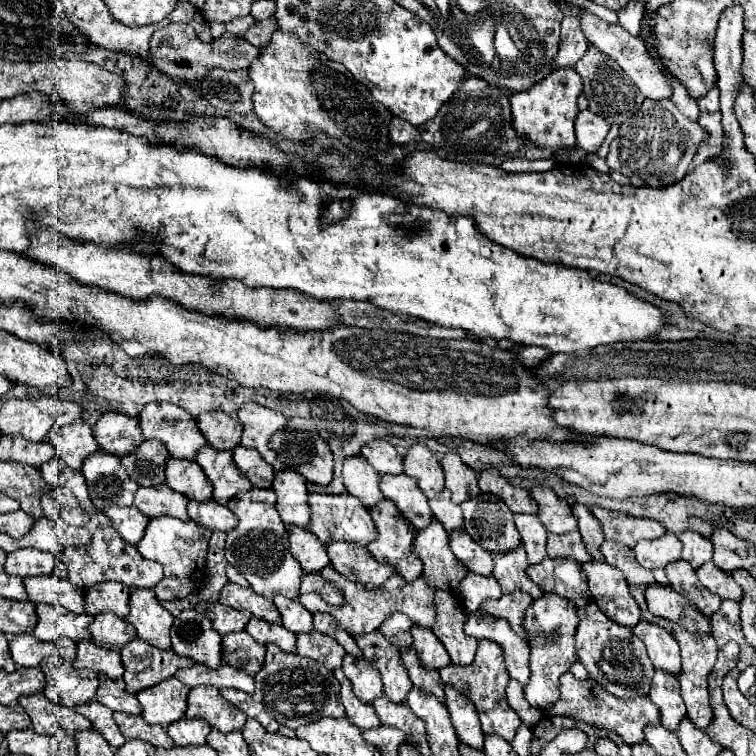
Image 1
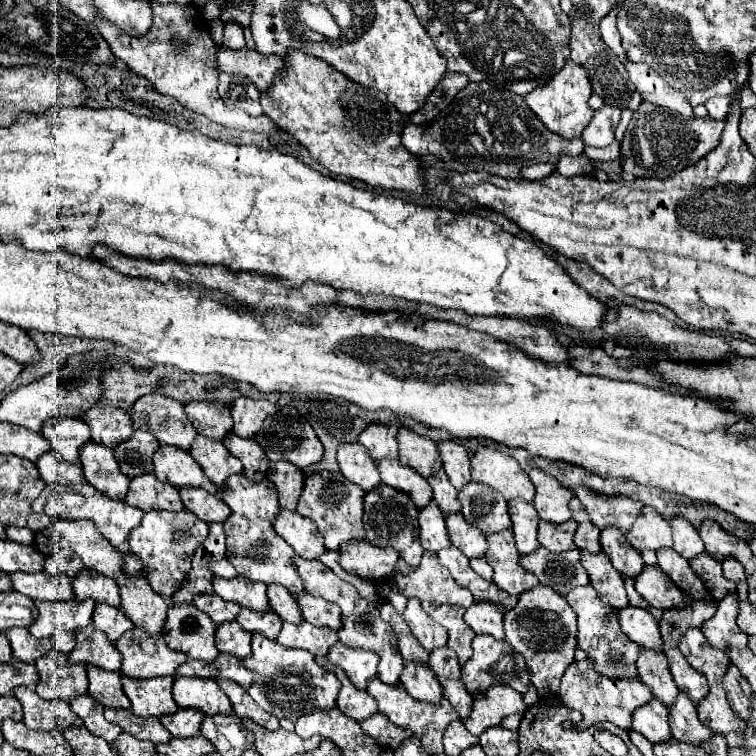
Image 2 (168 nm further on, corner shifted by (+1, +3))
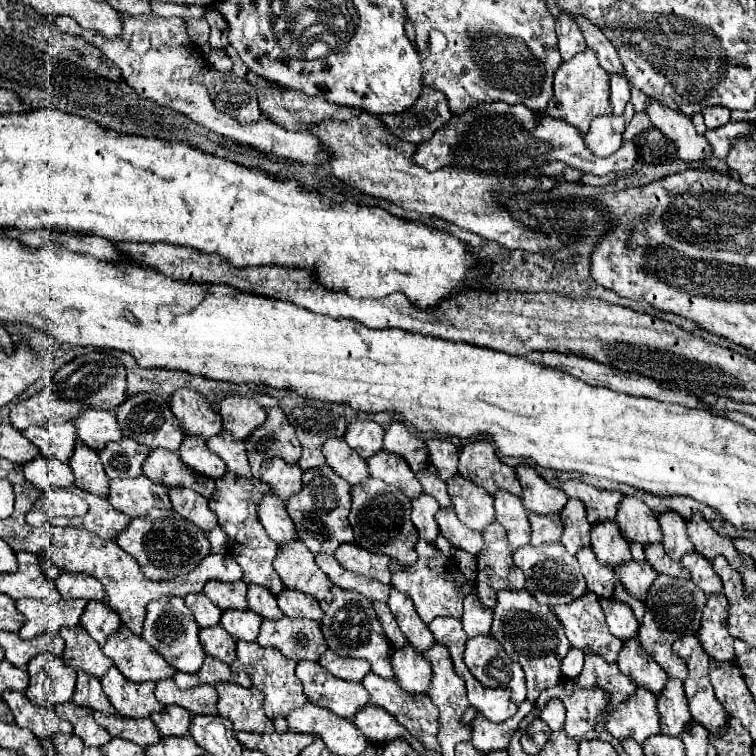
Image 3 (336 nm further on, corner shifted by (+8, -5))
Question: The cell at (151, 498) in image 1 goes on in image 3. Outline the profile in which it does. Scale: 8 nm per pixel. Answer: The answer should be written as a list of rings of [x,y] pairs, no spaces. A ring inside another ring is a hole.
[[[144,474],[138,478],[112,480],[108,502],[130,518],[148,514],[152,508],[170,510],[172,502],[168,500],[168,488],[150,482]]]

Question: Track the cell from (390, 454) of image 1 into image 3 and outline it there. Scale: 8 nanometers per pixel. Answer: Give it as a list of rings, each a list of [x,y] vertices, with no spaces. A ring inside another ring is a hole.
[[[362,418],[350,420],[344,436],[348,446],[362,458],[378,454],[382,450],[382,438],[384,438],[384,428],[374,420],[362,420]]]

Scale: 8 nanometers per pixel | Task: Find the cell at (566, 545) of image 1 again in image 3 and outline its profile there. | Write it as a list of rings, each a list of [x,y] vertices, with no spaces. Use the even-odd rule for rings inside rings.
[[[530,514],[530,524],[532,524],[532,546],[538,544],[548,544],[548,542],[558,542],[564,526],[560,520],[560,514],[552,514],[552,516],[540,516],[540,514]]]

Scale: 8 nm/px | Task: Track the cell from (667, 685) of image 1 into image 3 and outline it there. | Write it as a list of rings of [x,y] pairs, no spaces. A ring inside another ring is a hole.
[[[640,640],[624,642],[624,648],[618,656],[618,668],[620,668],[620,672],[624,672],[632,680],[636,680],[638,686],[648,688],[654,694],[664,690],[664,684],[668,682],[666,672],[656,664],[656,660],[652,660],[652,656],[648,656],[642,650]]]

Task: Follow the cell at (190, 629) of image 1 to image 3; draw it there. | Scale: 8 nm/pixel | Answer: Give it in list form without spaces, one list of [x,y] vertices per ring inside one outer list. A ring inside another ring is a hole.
[[[164,596],[160,600],[154,600],[148,604],[148,614],[144,622],[144,632],[142,638],[152,644],[152,648],[176,670],[182,672],[196,672],[200,670],[200,664],[204,664],[204,650],[198,640],[198,624],[192,620],[192,612],[188,612],[186,604],[182,598],[176,596]]]

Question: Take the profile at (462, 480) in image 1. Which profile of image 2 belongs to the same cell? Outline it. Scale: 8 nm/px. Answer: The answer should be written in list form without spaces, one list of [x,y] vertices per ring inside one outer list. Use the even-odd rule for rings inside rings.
[[[445,440],[437,444],[441,458],[443,458],[443,468],[451,480],[451,484],[455,486],[463,486],[465,478],[469,474],[469,450],[463,448],[461,444],[453,442],[453,440]]]

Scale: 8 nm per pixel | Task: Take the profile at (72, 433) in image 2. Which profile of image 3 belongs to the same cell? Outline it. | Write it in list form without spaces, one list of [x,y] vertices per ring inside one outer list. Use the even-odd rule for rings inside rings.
[[[72,422],[52,426],[30,426],[22,432],[44,456],[68,462],[76,444],[76,428]]]

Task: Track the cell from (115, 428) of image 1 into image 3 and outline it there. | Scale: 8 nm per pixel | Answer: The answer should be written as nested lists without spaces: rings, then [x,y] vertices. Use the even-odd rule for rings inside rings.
[[[88,410],[80,414],[74,424],[78,430],[78,440],[88,444],[96,452],[100,452],[104,444],[112,440],[120,440],[122,436],[114,412],[108,410]]]

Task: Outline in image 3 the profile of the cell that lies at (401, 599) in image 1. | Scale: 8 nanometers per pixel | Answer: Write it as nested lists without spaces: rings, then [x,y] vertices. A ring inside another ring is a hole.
[[[418,540],[416,552],[418,552],[418,560],[412,566],[402,566],[398,562],[392,562],[390,564],[392,586],[412,598],[412,602],[416,606],[416,612],[420,614],[420,618],[426,624],[430,624],[438,616],[460,618],[462,602],[464,602],[464,596],[470,590],[470,582],[458,570],[458,566],[454,566],[456,564],[454,558],[444,556],[434,544],[430,544],[426,540]]]

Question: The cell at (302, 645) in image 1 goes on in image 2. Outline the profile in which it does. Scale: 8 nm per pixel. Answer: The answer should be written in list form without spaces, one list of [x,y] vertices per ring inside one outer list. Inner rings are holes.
[[[283,622],[281,632],[275,638],[275,642],[279,642],[281,646],[303,648],[313,656],[325,656],[331,644],[335,644],[337,640],[339,640],[337,630],[331,630],[327,626],[313,626],[307,622],[299,622],[299,624]]]

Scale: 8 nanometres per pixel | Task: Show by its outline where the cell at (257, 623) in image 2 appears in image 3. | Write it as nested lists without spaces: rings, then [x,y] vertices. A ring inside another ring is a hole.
[[[226,610],[220,620],[220,626],[226,632],[230,632],[236,640],[246,640],[246,642],[254,642],[258,638],[260,624],[262,624],[262,618],[252,610],[242,610],[242,612]]]

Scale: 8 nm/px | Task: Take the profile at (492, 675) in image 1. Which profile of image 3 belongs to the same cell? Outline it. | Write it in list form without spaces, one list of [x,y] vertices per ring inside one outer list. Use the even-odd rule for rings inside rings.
[[[476,636],[466,642],[464,662],[470,674],[484,688],[508,688],[512,690],[514,704],[526,700],[524,672],[520,664],[512,662],[502,644],[492,636]]]

